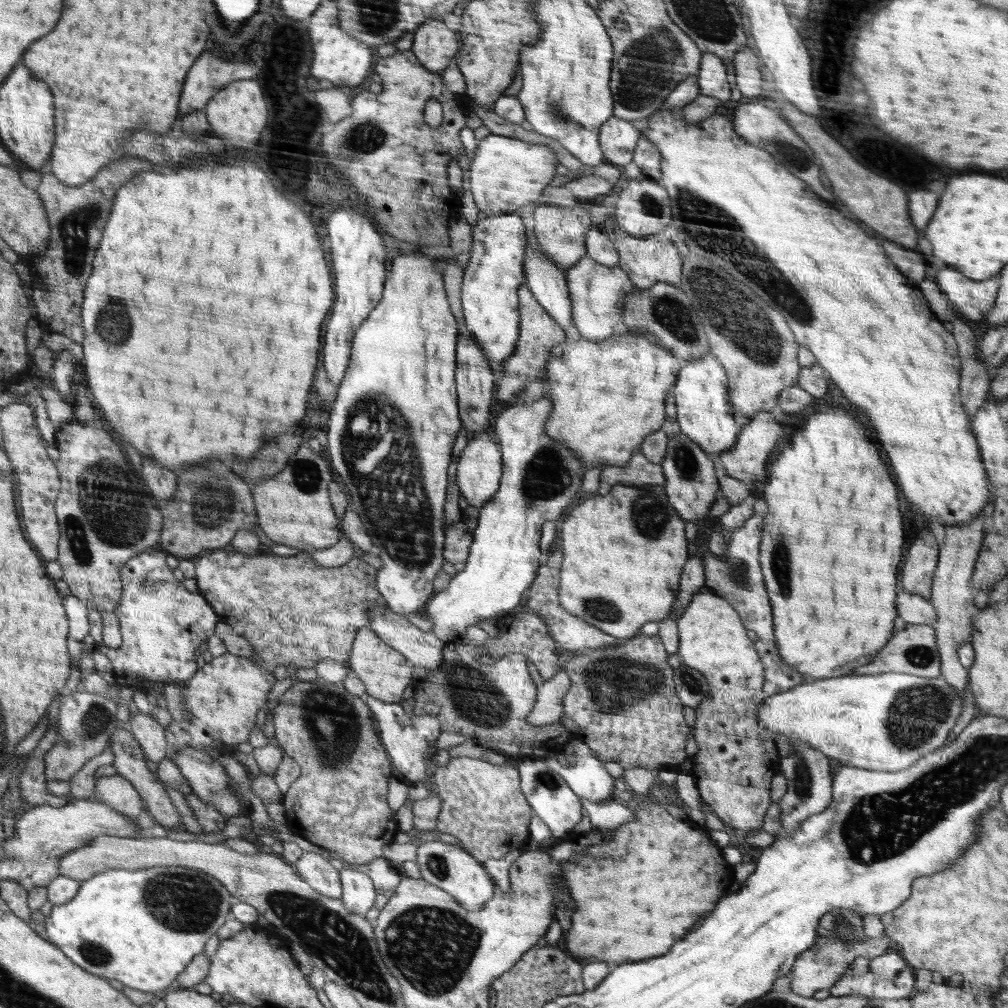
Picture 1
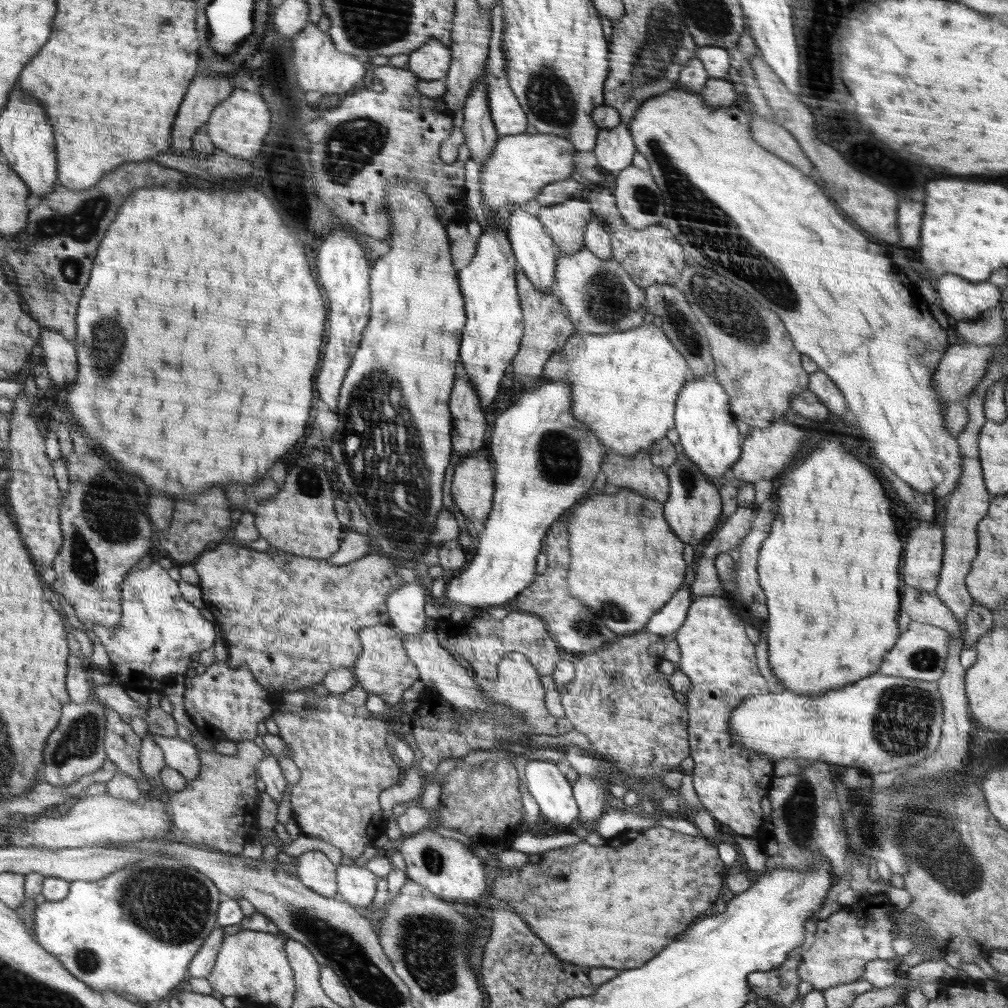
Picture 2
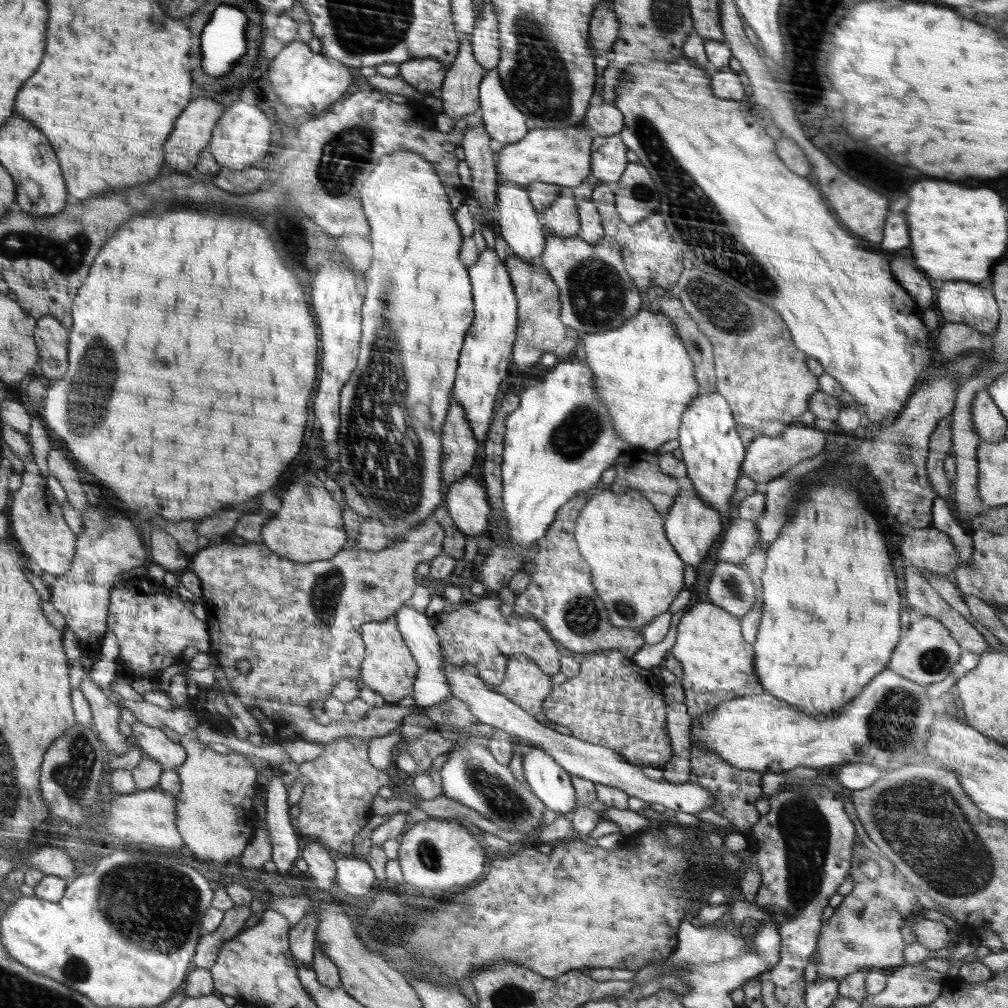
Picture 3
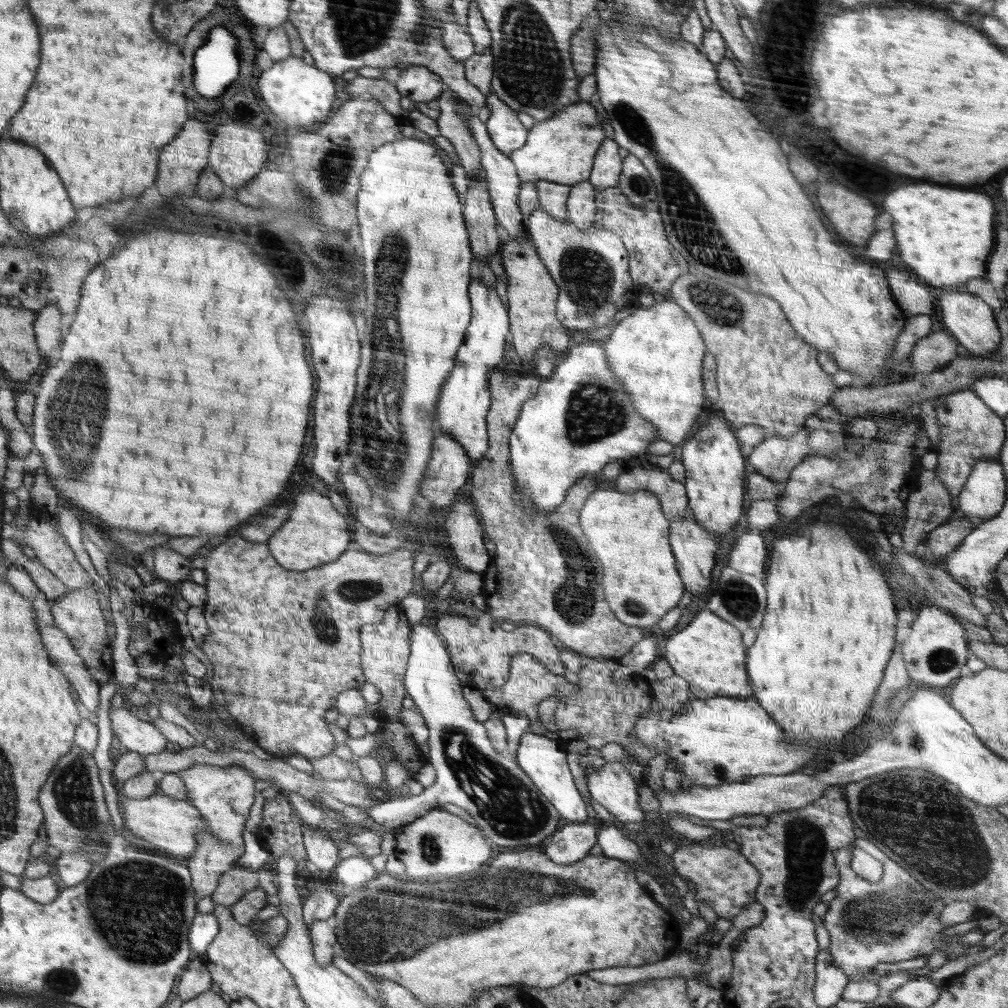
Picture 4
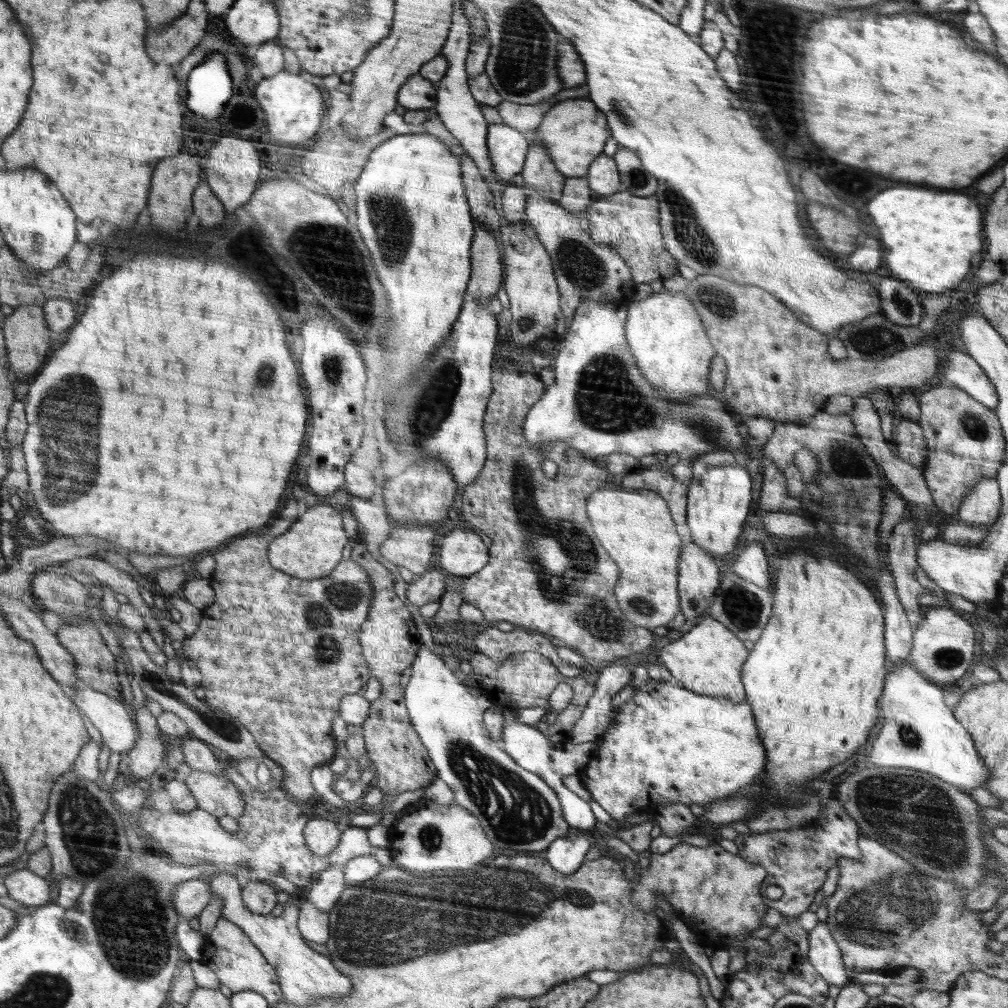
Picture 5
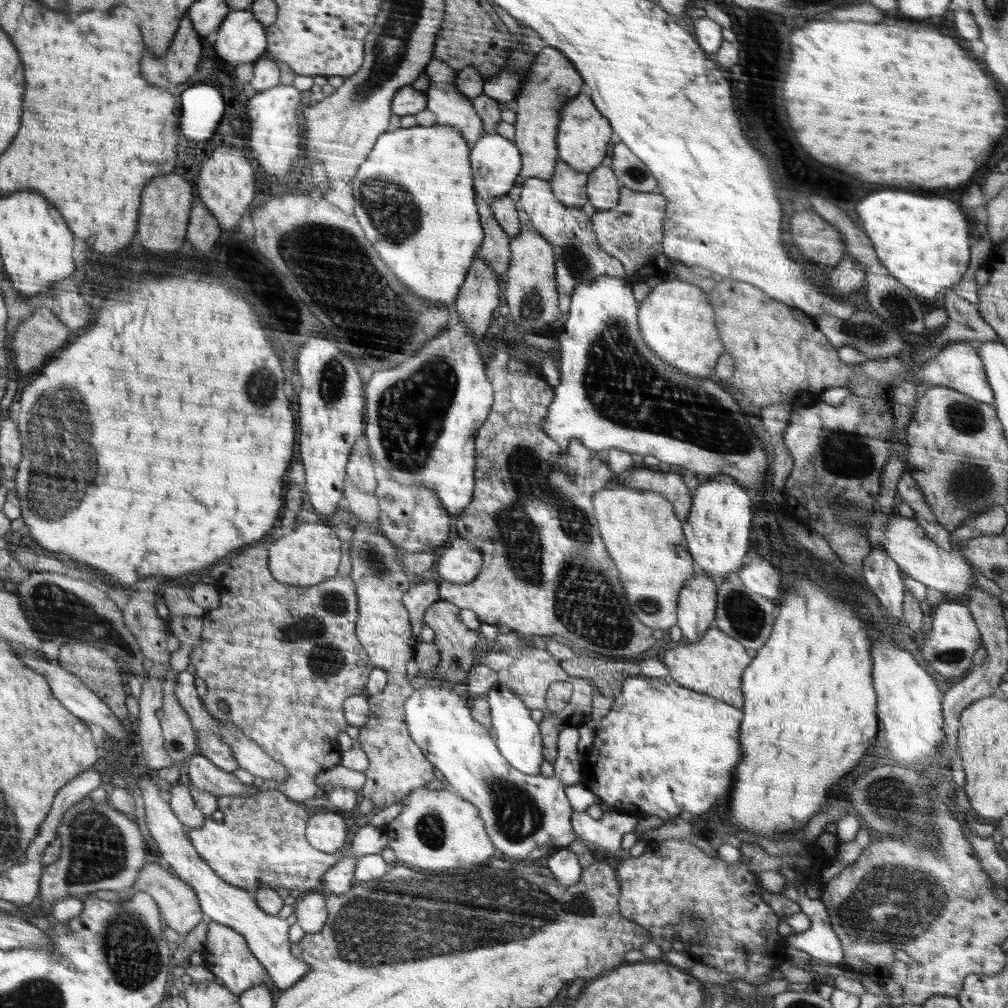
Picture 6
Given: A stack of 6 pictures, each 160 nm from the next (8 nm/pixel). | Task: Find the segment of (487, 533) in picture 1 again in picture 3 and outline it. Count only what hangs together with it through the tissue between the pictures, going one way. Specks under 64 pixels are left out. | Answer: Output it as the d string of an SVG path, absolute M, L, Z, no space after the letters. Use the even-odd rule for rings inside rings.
M579 355L557 362L542 382L525 389L520 393L520 398L519 408L507 417L505 424L507 430L502 464L504 516L510 528L512 543L510 548L500 546L488 551L488 556L480 566L478 578L470 586L470 592L481 598L506 587L510 578L520 570L522 562L527 562L527 550L545 535L544 532L558 517L560 508L576 493L596 488L597 482L601 481L601 474L631 448L629 442L614 428L606 406L598 398L592 371Z

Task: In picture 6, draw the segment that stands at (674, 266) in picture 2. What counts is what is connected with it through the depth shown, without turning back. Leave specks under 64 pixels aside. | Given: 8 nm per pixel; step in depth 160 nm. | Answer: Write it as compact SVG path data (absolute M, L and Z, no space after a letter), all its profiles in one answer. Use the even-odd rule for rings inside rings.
M626 187L620 188L619 194L619 204L615 208L600 210L591 216L596 238L607 254L622 259L629 281L646 282L650 276L660 274L659 263L655 260L663 253L667 198L658 192L633 191Z

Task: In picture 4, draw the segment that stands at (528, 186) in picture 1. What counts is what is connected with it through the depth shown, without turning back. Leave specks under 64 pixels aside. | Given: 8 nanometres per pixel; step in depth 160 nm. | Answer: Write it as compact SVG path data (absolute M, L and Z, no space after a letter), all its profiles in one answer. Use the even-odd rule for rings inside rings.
M580 101L559 110L554 117L537 122L530 130L527 142L511 154L511 161L522 183L547 180L572 186L588 181L594 168L595 156L603 144L604 130L598 124L596 108L590 102Z

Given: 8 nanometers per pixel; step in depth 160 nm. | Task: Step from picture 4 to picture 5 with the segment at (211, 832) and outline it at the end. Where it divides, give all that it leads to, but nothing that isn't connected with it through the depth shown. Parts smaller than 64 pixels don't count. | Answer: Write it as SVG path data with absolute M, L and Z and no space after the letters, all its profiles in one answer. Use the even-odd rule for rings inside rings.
M192 770L185 783L198 802L197 808L216 818L238 818L244 812L245 802L236 785L226 777ZM200 878L179 882L172 898L175 911L179 916L183 916L184 920L189 920L197 917L213 896L205 879Z

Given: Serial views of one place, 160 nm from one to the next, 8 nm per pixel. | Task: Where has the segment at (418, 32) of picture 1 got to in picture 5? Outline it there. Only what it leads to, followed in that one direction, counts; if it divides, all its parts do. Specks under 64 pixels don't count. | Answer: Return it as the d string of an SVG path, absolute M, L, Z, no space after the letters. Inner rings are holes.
M419 73L413 74L399 90L398 104L406 110L430 109L436 101L436 85Z

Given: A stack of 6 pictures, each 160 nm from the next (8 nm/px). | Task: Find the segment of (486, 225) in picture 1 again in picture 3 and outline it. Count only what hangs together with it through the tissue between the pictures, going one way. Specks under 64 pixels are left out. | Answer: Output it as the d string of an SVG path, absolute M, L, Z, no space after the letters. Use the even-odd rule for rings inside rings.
M486 248L479 254L476 264L468 269L474 291L475 318L472 334L468 334L468 342L463 342L464 358L460 358L460 378L456 378L455 389L451 392L451 398L466 410L476 442L480 443L486 440L498 386L508 372L512 344L515 344L520 325L519 300L516 299L512 280L508 278L506 264L502 264L496 254L494 250Z

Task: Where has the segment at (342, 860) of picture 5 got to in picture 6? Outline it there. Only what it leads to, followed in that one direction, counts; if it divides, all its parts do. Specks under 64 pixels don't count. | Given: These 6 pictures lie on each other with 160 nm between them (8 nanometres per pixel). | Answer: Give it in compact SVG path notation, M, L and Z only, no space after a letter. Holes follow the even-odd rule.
M278 790L250 796L224 795L218 799L218 808L224 814L223 822L206 816L200 828L186 828L187 837L224 882L252 894L259 888L274 888L284 894L292 889L310 892L310 888L320 884L322 874L350 850L350 844L333 854L312 847L302 834L307 830L306 808L295 799L288 800Z

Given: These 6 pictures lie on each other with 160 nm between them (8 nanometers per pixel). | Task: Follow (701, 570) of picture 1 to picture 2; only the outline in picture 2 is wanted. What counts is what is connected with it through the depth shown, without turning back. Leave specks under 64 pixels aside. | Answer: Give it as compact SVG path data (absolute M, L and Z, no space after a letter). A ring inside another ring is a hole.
M684 583L683 588L651 617L647 622L646 630L652 634L667 636L671 632L677 632L682 626L691 605L691 587Z

